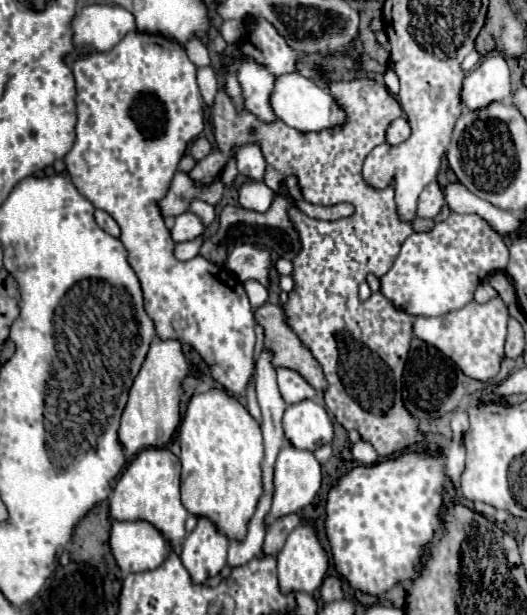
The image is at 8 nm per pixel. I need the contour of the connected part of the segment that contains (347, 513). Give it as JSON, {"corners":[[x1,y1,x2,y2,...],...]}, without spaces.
{"corners":[[403,452,397,458,379,462,375,466,357,466,345,474,327,498,327,538,335,558,337,572,347,578,351,588,369,594,383,594,401,580,413,578,423,546,433,538,443,506,445,460,431,454]]}

